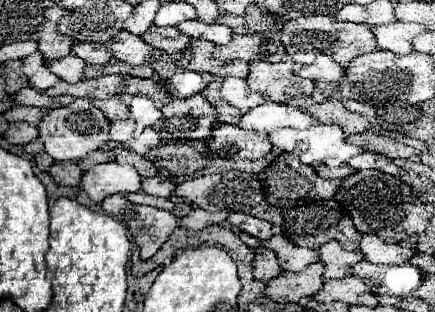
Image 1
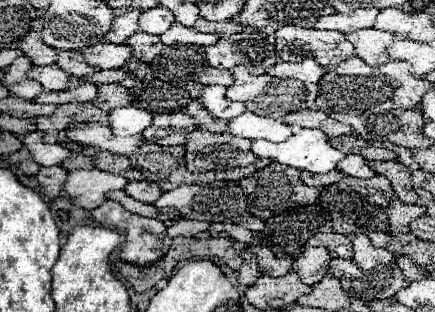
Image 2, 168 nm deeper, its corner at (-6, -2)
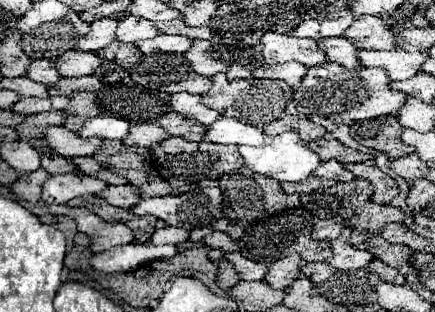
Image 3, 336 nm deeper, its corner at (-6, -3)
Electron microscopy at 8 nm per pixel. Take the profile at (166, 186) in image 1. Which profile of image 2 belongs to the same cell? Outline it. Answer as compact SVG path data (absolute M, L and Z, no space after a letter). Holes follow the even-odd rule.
M132 181L130 185L126 185L126 193L142 203L156 203L164 191L158 183L152 181Z

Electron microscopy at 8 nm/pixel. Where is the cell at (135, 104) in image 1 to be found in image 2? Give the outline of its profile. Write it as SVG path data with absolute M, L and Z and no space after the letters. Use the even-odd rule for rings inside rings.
M120 107L110 111L110 127L116 135L140 135L148 125L152 125L152 113L138 107Z

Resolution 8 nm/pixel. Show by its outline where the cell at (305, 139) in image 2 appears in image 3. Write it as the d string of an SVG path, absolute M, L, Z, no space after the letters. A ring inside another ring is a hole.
M296 132L278 134L272 140L268 140L264 146L258 146L258 148L238 146L238 152L244 158L244 166L248 166L252 172L262 174L266 178L274 178L278 182L302 182L320 164L320 158L312 150L306 148L306 144L298 138Z

